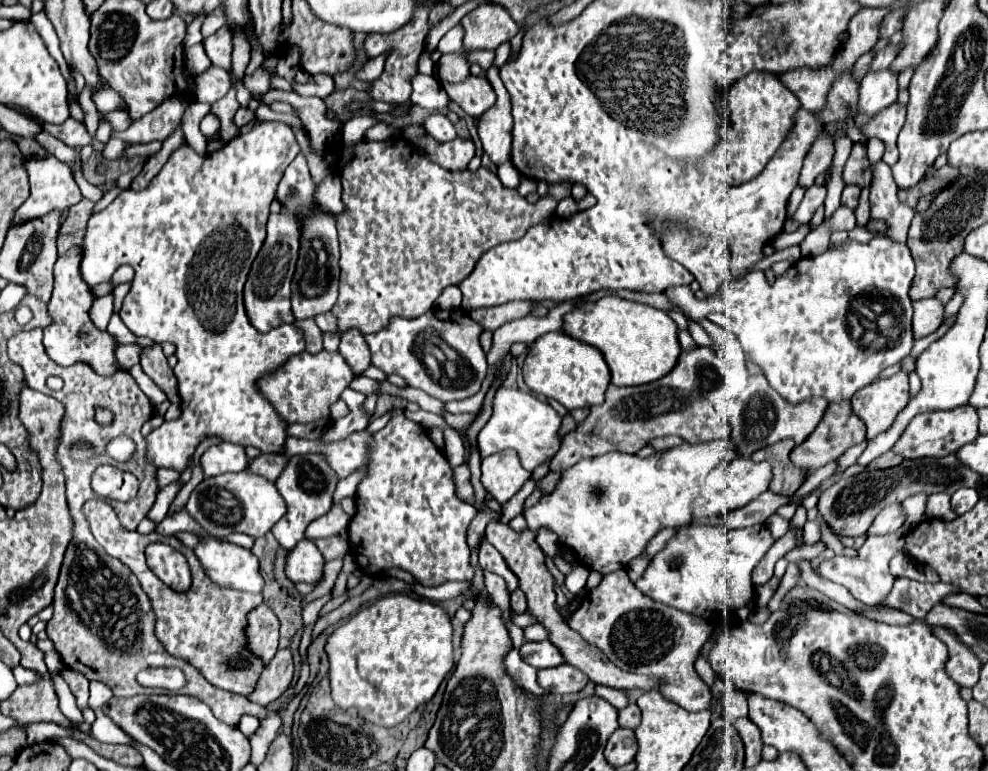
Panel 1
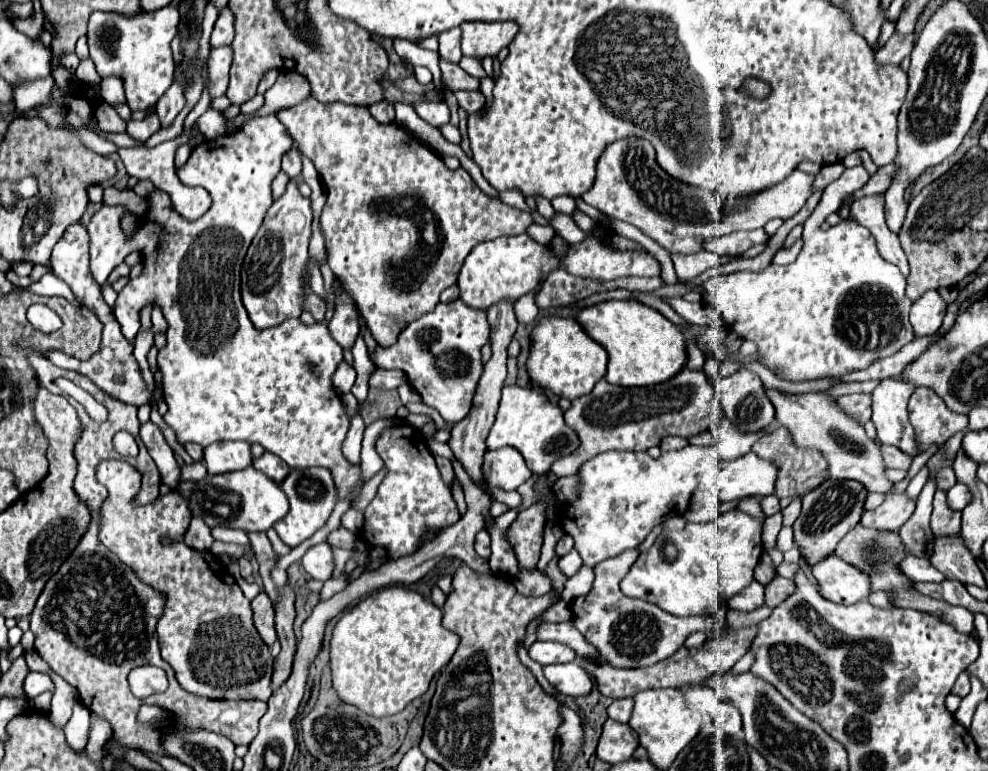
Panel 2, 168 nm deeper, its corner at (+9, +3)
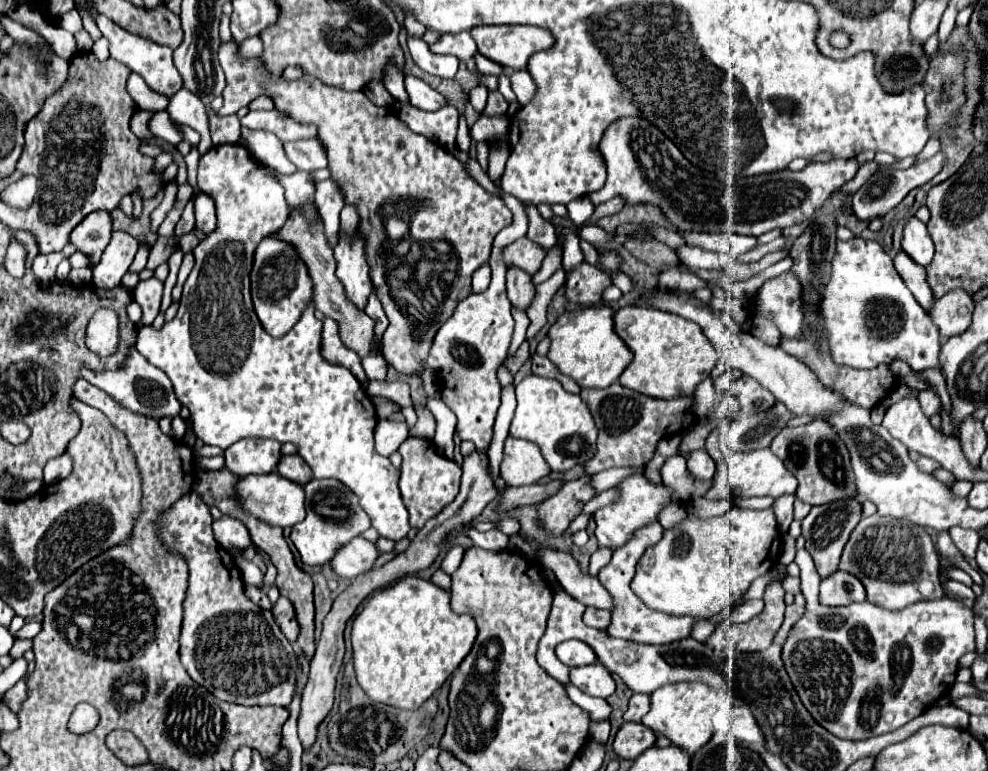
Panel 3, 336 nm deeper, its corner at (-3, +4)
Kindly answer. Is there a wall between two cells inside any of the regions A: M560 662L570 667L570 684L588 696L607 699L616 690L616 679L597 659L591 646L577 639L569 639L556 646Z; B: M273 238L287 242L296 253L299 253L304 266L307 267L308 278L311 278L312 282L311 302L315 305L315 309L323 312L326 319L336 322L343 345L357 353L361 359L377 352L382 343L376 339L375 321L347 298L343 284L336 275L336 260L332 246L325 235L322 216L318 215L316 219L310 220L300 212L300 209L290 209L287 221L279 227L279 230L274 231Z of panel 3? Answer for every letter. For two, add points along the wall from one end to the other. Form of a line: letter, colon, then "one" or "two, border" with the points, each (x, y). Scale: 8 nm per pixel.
A: two, border (598, 661), (584, 665), (570, 668)
B: one

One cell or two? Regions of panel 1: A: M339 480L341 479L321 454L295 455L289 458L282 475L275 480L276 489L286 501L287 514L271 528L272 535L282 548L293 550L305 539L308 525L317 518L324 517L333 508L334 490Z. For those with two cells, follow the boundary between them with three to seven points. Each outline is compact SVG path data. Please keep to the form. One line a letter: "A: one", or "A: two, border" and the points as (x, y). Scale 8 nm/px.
A: one

